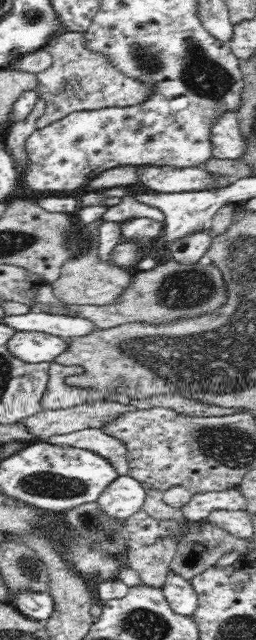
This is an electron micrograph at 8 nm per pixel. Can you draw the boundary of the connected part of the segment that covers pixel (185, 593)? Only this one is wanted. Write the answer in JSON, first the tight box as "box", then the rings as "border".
{"box":[166,571,198,616],"border":[[[169,571],[166,596],[174,612],[191,616],[198,607],[198,594],[189,581],[173,571]]]}

